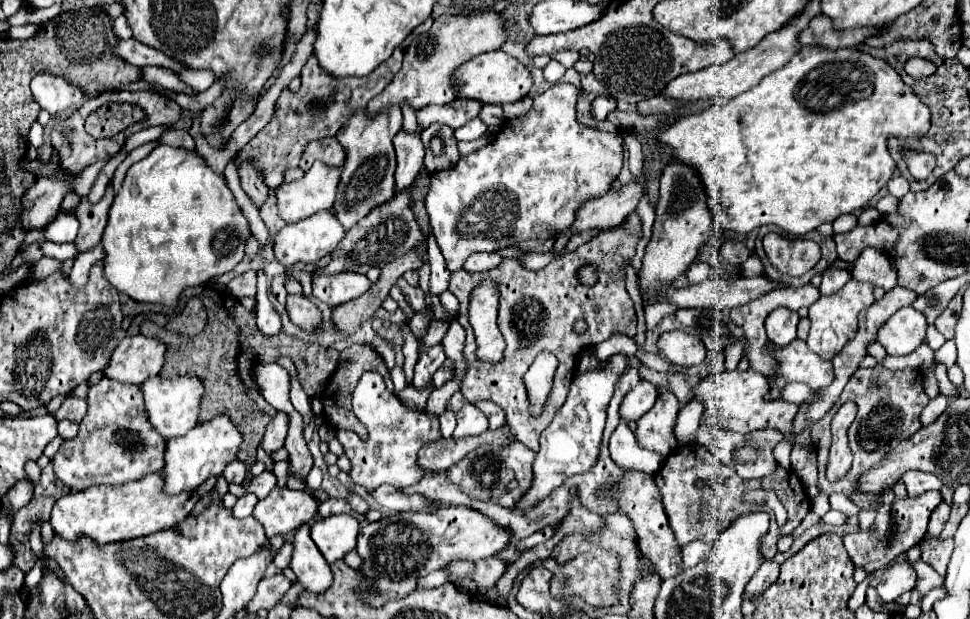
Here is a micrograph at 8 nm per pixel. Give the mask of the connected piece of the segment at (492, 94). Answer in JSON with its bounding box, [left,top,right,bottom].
[454,50,534,104]

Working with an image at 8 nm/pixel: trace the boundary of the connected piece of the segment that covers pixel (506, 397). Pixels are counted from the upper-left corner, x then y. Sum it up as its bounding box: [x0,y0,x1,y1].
[448,212,640,452]

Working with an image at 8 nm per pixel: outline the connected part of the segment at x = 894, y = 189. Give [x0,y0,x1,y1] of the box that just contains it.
[888,176,908,198]

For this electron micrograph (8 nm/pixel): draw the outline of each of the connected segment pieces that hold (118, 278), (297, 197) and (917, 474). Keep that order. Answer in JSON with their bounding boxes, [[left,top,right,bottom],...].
[[102,144,250,308],[278,162,342,222],[902,470,942,496]]

